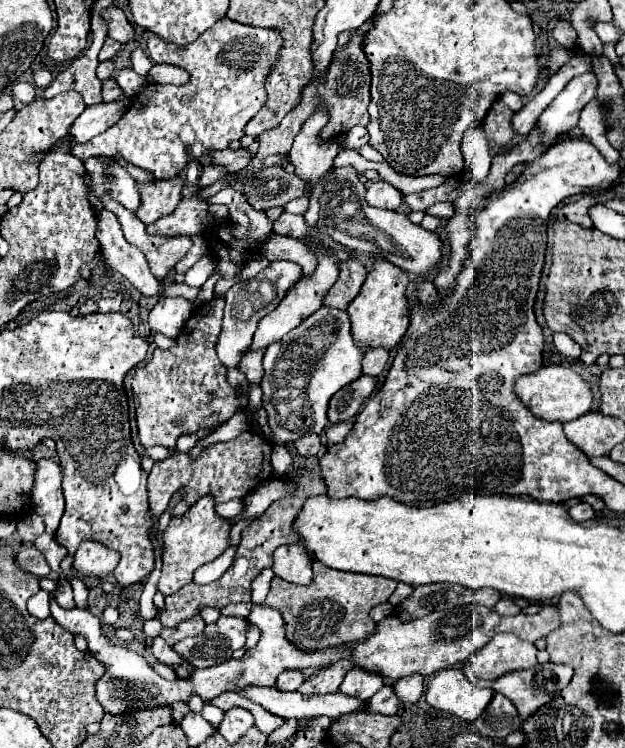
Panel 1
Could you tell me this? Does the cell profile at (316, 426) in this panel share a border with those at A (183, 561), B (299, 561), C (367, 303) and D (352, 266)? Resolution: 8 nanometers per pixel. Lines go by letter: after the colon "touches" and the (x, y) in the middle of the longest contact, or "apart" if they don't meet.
A: apart
B: apart
C: touches (352, 332)
D: touches (334, 307)

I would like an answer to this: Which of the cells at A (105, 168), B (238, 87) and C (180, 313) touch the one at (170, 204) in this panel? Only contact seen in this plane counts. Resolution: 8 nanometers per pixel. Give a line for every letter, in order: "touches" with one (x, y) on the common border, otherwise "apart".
A: touches (139, 198)
B: touches (168, 178)
C: apart

